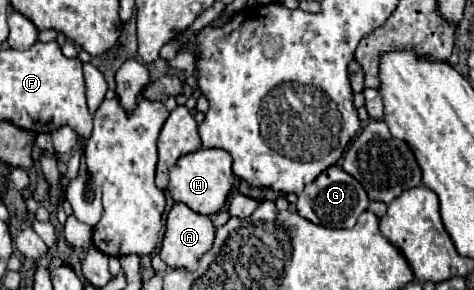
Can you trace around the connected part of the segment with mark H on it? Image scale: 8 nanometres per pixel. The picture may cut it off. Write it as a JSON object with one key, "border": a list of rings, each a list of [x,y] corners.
{"border":[[[198,149],[194,153],[180,157],[178,163],[170,169],[168,193],[176,203],[182,201],[196,213],[214,215],[224,207],[232,185],[234,185],[234,173],[230,153],[224,149]]]}

